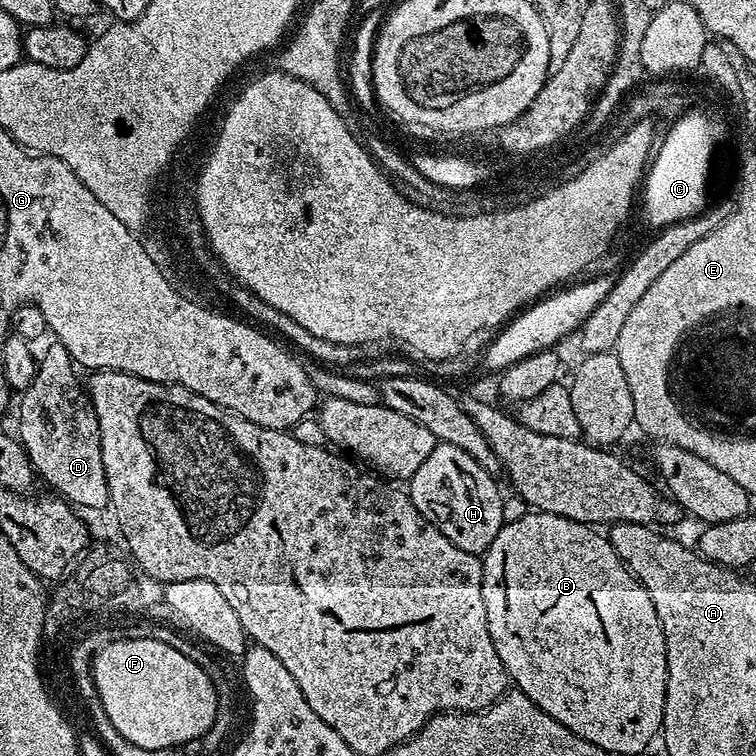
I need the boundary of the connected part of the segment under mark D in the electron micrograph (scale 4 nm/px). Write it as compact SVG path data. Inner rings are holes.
M58 342L39 359L34 382L19 397L17 437L27 452L35 473L54 488L63 499L75 507L90 510L109 507L109 484L106 482L105 466L102 461L101 434L98 430L96 411L83 385L76 378L76 366L72 356Z

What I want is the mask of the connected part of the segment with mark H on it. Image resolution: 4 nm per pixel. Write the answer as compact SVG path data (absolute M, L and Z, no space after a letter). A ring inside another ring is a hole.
M437 443L436 449L418 466L406 491L414 506L434 525L454 546L467 552L482 554L494 542L500 527L506 523L504 500L500 488L492 481L493 473L466 454L458 446Z

